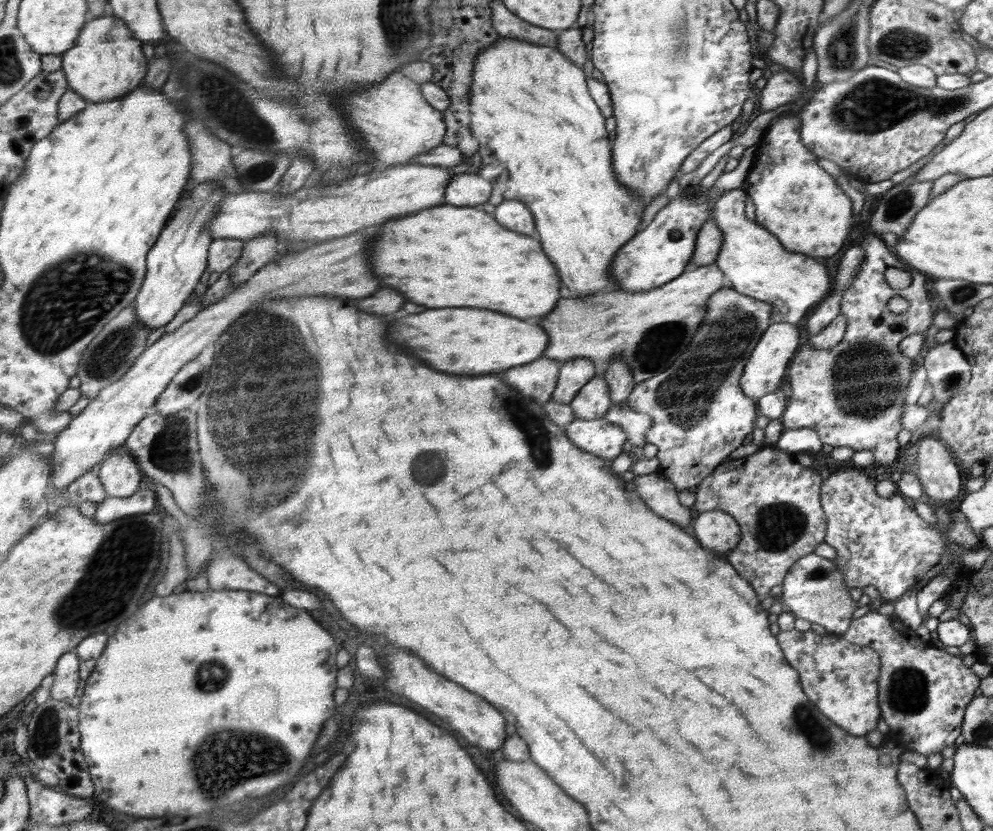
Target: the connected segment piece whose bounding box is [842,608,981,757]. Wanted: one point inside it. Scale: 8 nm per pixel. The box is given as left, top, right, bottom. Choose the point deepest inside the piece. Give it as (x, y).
(923, 691)

